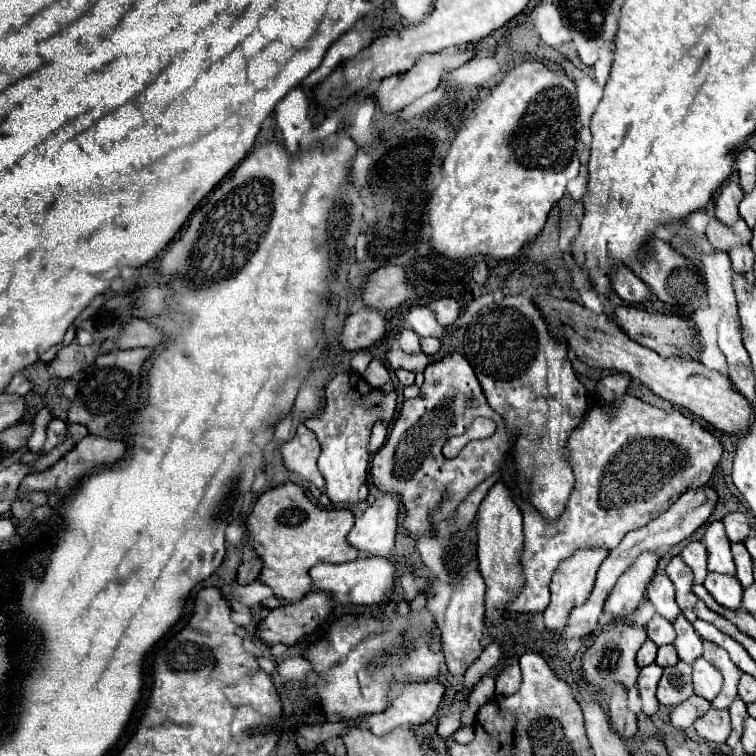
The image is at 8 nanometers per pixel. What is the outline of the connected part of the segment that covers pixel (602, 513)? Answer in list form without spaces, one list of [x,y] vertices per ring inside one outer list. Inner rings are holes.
[[[625,395],[621,401],[621,407],[615,411],[613,417],[609,417],[599,405],[593,405],[587,409],[583,423],[571,433],[569,437],[569,463],[575,473],[575,489],[569,497],[569,503],[563,511],[563,515],[551,525],[535,515],[535,509],[529,503],[523,503],[523,531],[525,531],[525,549],[521,553],[523,561],[523,575],[527,579],[525,589],[519,593],[519,597],[511,603],[509,611],[513,613],[537,613],[543,611],[549,603],[549,583],[553,573],[557,571],[559,563],[569,559],[579,549],[607,549],[611,551],[617,547],[617,543],[633,529],[643,527],[647,519],[653,519],[667,511],[681,495],[683,491],[703,487],[715,467],[719,465],[723,447],[715,435],[705,431],[697,421],[681,415],[679,411],[665,413],[659,407],[653,407],[633,395]],[[653,439],[661,439],[667,443],[673,443],[675,447],[653,447]]]

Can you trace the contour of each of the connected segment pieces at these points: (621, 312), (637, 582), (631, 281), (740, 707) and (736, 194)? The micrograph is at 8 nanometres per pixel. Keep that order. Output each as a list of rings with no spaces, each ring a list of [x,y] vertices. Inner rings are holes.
[[[619,307],[617,309],[617,325],[635,341],[641,345],[657,351],[663,357],[677,355],[677,357],[691,357],[695,361],[701,361],[701,351],[699,351],[699,339],[697,339],[697,329],[693,323],[687,319],[681,319],[677,315],[649,315],[643,309],[637,307]]]
[[[653,553],[639,555],[639,559],[635,559],[635,563],[615,583],[611,595],[607,597],[605,611],[613,617],[631,615],[645,595],[645,589],[657,569],[657,561],[659,559]]]
[[[619,265],[617,271],[611,277],[613,277],[611,279],[611,285],[613,285],[615,293],[621,299],[627,299],[625,303],[639,305],[639,303],[643,303],[647,299],[649,287],[631,269],[627,269],[625,265]]]
[[[735,699],[733,705],[729,707],[729,715],[731,715],[731,725],[733,725],[733,731],[727,739],[727,745],[729,747],[735,747],[741,739],[741,733],[743,733],[743,721],[747,719],[747,705],[743,703],[743,699]]]
[[[725,183],[719,193],[715,195],[715,217],[723,223],[727,223],[727,227],[731,227],[731,223],[735,223],[735,219],[739,219],[737,213],[737,205],[743,199],[743,191],[737,183]]]

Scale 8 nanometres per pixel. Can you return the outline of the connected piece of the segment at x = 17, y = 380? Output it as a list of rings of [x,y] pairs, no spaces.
[[[17,373],[17,375],[13,377],[13,381],[9,383],[9,387],[5,389],[5,393],[19,393],[19,395],[27,395],[31,389],[33,389],[31,381],[29,381],[23,373]]]

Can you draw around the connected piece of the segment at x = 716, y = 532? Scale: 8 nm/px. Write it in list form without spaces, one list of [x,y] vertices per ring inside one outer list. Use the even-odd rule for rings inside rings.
[[[721,521],[709,523],[703,543],[709,553],[709,571],[735,575],[735,563],[731,557],[731,541],[727,539],[727,533]]]

